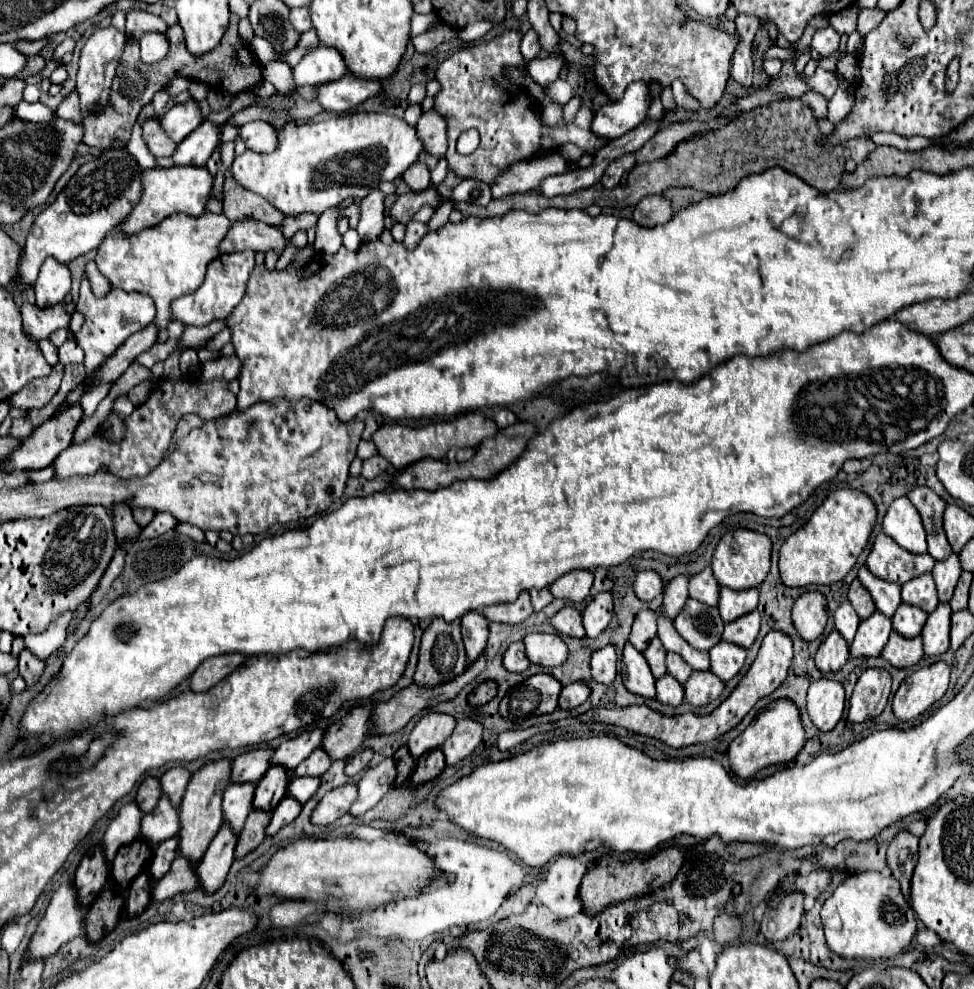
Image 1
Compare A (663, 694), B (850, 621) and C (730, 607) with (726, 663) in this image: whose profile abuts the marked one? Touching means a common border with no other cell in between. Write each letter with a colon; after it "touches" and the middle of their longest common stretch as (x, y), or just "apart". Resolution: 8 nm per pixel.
A: apart
B: apart
C: apart

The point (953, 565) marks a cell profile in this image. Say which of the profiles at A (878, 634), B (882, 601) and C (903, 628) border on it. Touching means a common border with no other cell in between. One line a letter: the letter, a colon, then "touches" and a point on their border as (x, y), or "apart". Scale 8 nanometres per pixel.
A: apart
B: apart
C: apart

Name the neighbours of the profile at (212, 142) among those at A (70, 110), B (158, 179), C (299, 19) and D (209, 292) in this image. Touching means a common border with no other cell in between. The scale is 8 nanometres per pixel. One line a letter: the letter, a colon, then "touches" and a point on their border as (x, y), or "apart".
A: apart
B: touches (189, 165)
C: apart
D: apart

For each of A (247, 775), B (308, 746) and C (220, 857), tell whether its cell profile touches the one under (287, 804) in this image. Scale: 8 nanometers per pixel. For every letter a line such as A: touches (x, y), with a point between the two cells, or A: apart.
A: apart
B: apart
C: apart

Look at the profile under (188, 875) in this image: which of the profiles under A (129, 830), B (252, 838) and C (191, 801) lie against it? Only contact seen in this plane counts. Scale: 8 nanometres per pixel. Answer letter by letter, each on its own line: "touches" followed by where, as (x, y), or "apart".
A: apart
B: apart
C: touches (186, 859)

